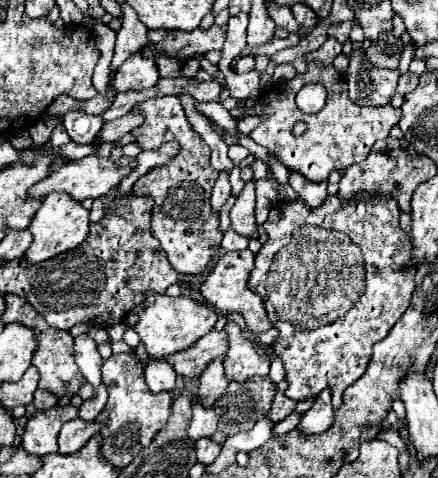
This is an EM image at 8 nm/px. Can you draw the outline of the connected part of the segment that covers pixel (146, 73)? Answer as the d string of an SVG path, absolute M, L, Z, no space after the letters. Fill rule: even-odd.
M134 54L114 72L110 84L116 92L130 92L130 90L152 88L156 86L158 78L160 76L154 60L148 60L142 54Z

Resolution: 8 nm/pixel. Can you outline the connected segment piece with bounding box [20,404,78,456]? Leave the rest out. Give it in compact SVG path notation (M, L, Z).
M54 406L50 410L36 410L30 418L28 424L24 428L22 434L22 448L28 454L34 456L44 456L50 452L58 452L58 444L56 444L56 436L60 432L60 428L68 422L74 420L78 416L78 408L74 406Z

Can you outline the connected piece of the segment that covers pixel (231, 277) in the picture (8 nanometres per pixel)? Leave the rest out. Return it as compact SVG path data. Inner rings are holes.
M248 248L240 250L240 252L226 252L224 256L220 256L214 262L214 266L208 272L206 280L200 284L200 294L204 296L204 300L210 306L214 306L220 312L238 312L238 314L242 314L250 332L264 332L264 330L272 328L272 324L266 318L264 302L258 294L250 292L248 286L246 286L252 266L254 266L254 254Z

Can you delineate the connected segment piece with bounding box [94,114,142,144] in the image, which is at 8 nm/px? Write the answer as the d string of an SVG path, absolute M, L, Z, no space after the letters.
M126 114L118 120L112 120L112 122L104 122L100 132L98 132L98 138L94 140L94 144L100 144L100 142L116 142L120 140L124 134L128 134L134 126L140 126L142 122L142 116L138 114Z

